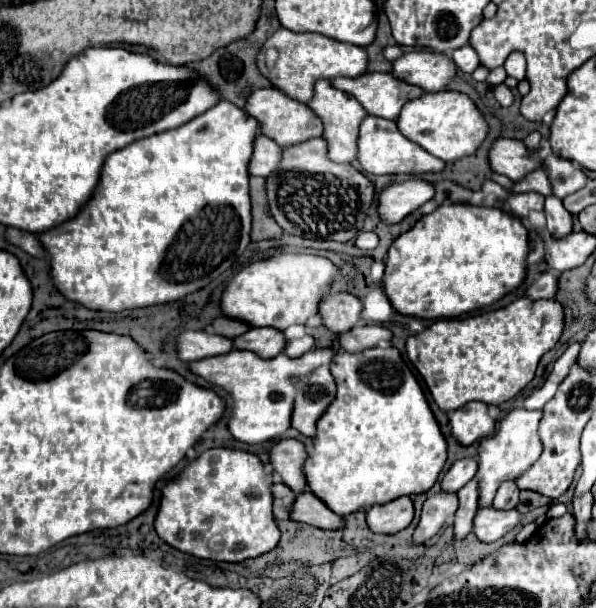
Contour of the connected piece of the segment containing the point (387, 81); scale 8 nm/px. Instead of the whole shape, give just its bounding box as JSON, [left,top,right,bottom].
[330,74,424,120]

